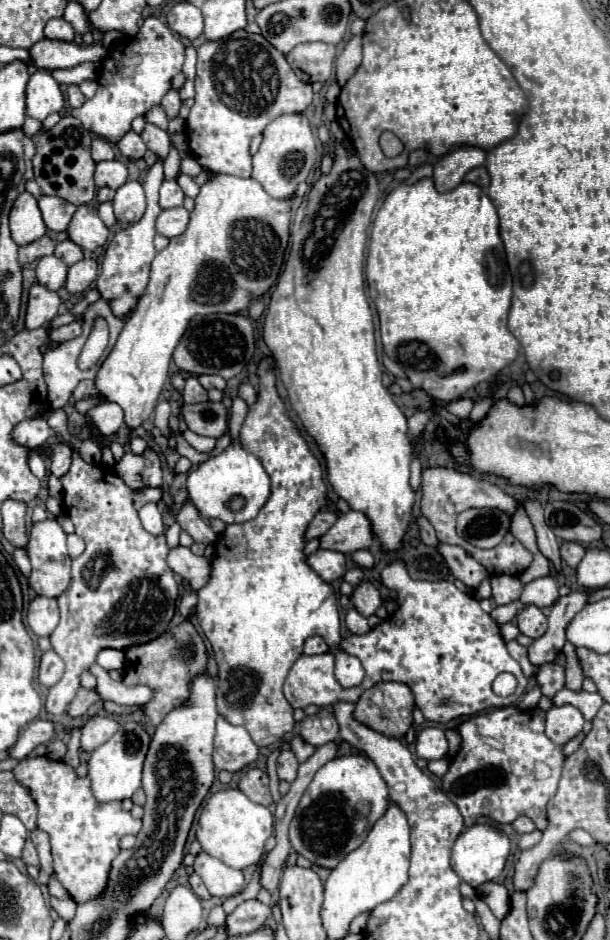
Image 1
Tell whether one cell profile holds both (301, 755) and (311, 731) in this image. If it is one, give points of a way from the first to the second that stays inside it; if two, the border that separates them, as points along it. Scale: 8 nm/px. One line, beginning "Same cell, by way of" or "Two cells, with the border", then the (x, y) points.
Two cells, with the border (297, 734), (299, 736), (302, 736), (302, 739), (304, 739), (306, 743), (314, 745), (314, 747), (317, 748)

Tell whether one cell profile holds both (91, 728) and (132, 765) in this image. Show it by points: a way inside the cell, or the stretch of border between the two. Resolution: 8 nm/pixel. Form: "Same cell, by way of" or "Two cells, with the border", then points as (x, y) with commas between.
Two cells, with the border (91, 754), (92, 751), (95, 751), (100, 745), (103, 745), (112, 738), (112, 735), (118, 731), (120, 722)

